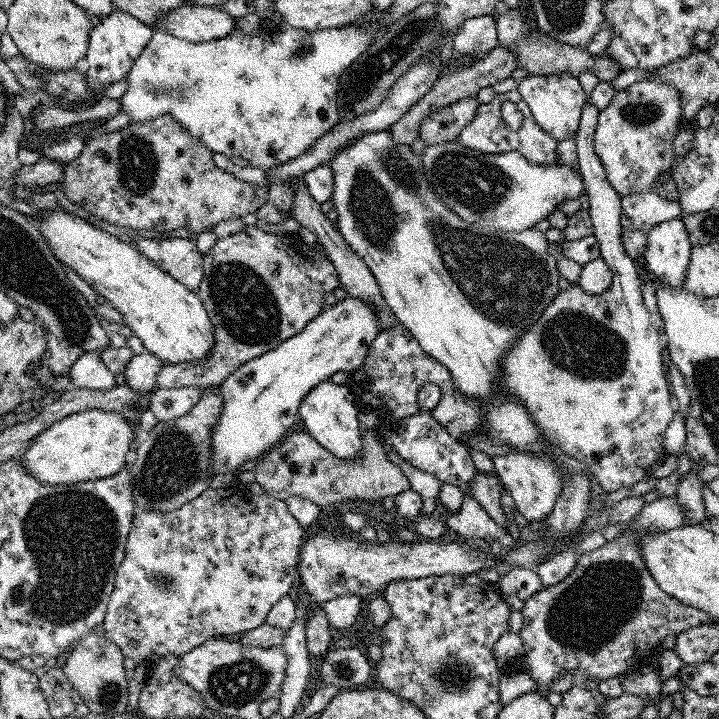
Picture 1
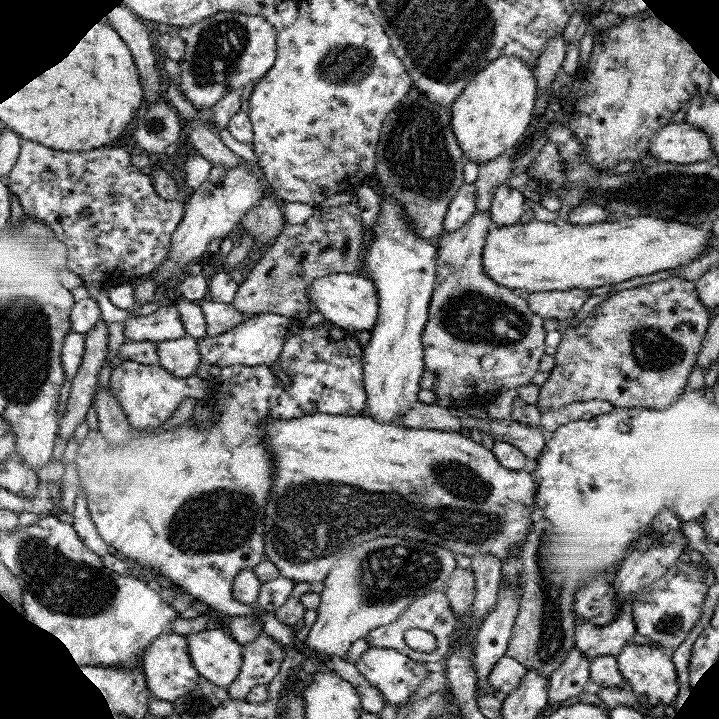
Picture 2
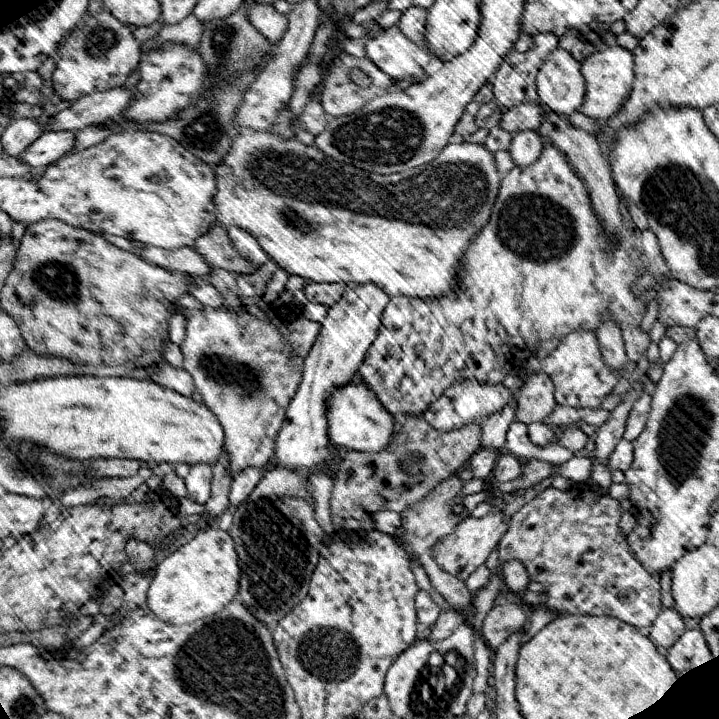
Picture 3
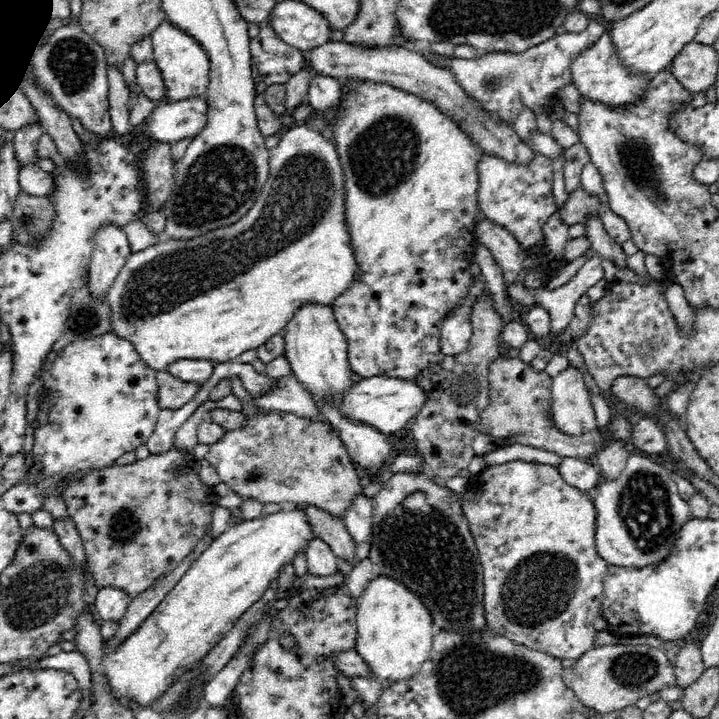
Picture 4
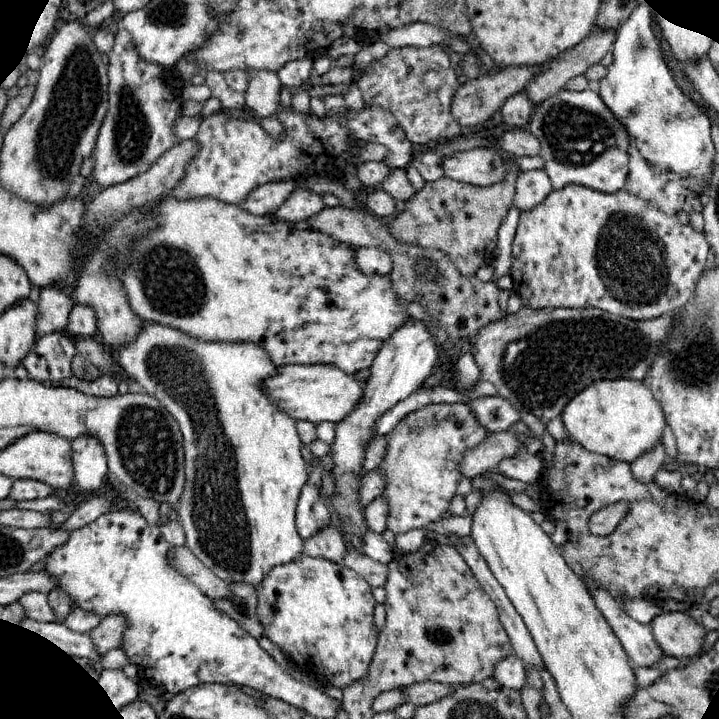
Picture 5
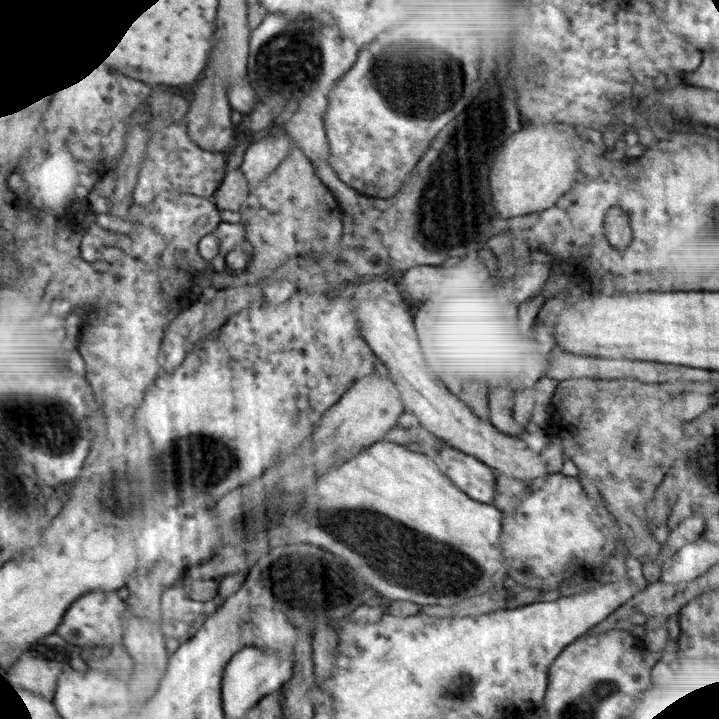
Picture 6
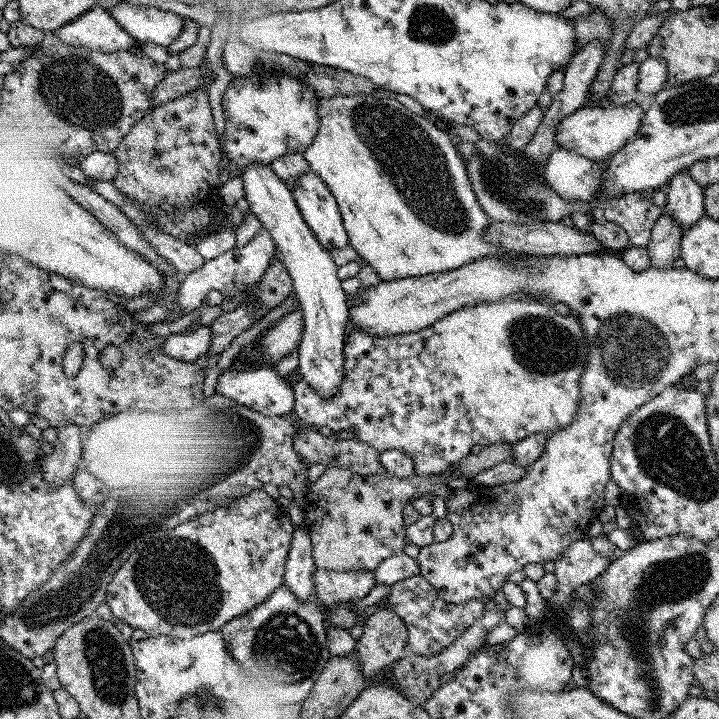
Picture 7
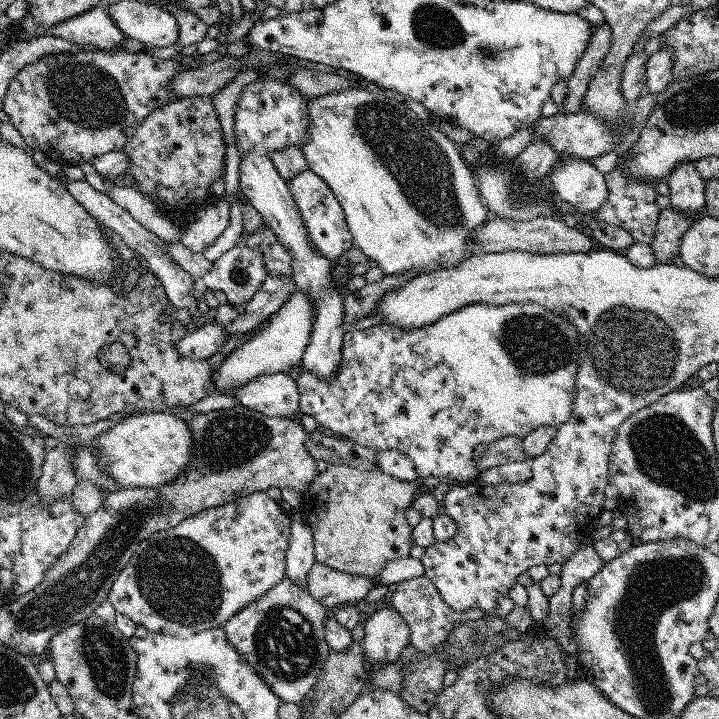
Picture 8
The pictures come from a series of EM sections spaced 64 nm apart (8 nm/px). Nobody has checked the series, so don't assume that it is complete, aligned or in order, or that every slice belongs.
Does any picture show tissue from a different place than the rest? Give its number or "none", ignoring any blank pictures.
none

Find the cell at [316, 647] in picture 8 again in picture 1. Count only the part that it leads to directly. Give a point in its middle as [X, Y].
[235, 680]

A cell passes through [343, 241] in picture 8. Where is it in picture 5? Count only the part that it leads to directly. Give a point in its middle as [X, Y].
[312, 513]

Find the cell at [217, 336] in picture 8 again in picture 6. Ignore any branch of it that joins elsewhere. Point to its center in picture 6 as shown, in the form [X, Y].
[527, 282]

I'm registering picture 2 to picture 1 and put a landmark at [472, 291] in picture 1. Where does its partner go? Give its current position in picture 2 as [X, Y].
[326, 487]

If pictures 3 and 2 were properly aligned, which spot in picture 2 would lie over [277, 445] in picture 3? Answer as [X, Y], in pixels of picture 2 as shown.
[427, 264]

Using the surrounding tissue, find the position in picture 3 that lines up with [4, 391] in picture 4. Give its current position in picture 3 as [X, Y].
[80, 121]

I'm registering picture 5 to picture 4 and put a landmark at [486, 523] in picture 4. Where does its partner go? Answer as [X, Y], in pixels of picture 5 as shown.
[561, 293]

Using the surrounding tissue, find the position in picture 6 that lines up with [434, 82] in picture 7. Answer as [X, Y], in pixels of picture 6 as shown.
[424, 640]

